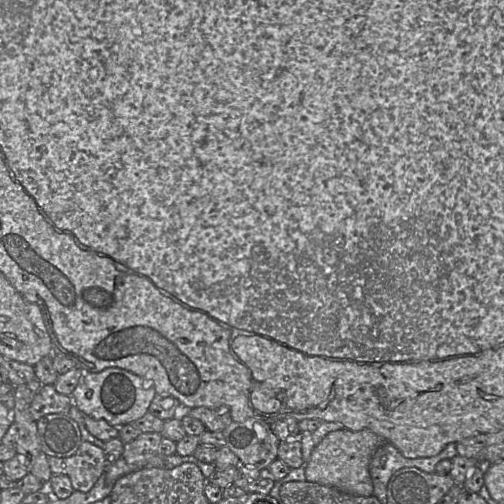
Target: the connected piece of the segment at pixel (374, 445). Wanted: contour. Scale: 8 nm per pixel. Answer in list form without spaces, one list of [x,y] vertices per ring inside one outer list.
[[[369,429],[352,431],[335,430],[328,433],[313,449],[305,465],[306,481],[331,486],[353,496],[373,495],[373,483],[369,466],[376,450],[385,442],[384,438]]]

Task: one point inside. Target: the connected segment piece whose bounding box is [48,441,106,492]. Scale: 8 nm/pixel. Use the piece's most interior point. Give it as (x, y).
(84, 467)

